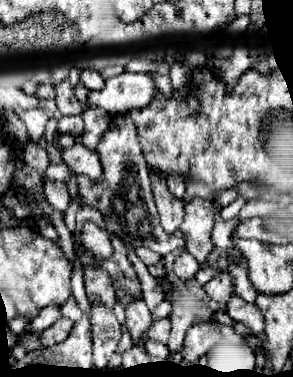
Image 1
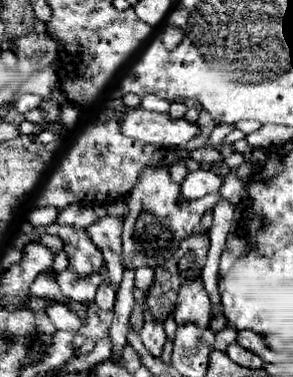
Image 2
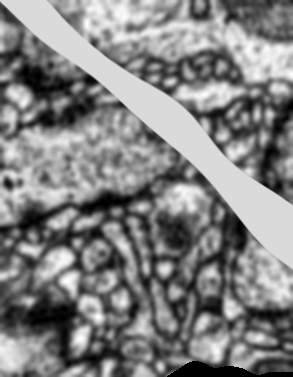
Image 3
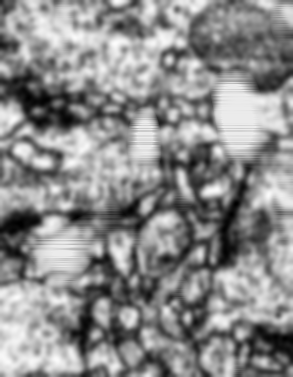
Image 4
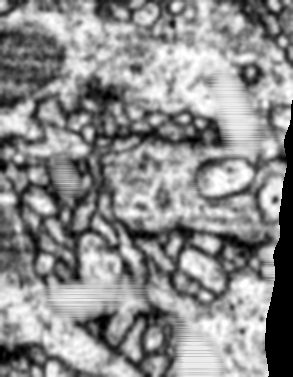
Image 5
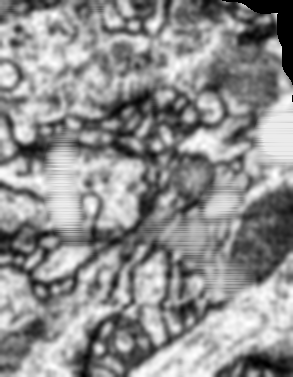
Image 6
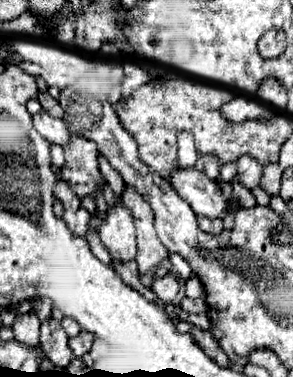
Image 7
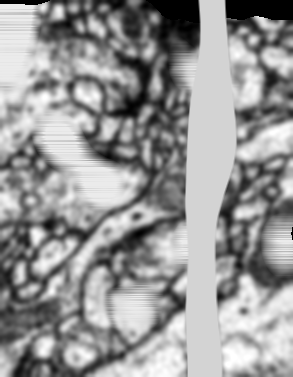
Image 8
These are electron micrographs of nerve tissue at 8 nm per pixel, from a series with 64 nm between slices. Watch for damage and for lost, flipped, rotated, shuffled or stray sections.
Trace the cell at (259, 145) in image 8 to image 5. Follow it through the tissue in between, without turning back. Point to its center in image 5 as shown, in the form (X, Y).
(62, 143)

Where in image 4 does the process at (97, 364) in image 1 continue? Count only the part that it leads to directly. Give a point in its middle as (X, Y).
(217, 357)

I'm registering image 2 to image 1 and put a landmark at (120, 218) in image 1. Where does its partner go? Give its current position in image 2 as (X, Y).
(159, 241)

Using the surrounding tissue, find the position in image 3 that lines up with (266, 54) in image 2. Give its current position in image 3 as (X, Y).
(288, 7)

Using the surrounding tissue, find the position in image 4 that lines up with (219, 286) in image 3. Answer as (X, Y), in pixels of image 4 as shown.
(204, 303)

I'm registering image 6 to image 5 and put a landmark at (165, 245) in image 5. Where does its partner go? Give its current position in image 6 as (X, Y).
(87, 249)

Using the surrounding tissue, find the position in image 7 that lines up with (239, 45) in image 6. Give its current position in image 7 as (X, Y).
(38, 5)

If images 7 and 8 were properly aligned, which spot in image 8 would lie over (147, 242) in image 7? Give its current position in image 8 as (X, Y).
(96, 312)

